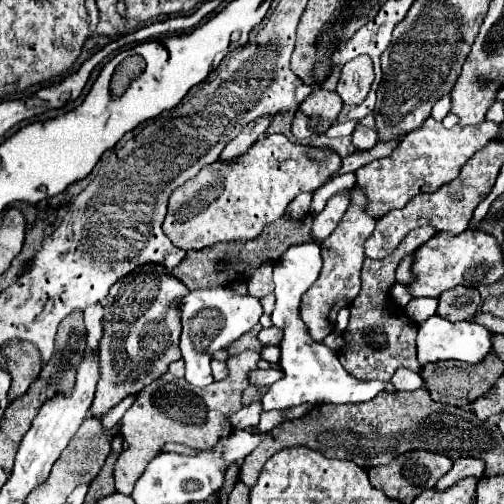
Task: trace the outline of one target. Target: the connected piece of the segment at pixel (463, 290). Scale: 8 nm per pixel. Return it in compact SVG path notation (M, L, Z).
M453 287L439 295L437 315L449 321L465 321L481 309L481 295L475 287Z

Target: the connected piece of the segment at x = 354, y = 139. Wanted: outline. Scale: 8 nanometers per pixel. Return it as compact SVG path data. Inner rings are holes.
M357 123L355 131L351 135L351 143L355 145L357 151L369 151L377 143L377 133L373 129L367 129L361 123Z

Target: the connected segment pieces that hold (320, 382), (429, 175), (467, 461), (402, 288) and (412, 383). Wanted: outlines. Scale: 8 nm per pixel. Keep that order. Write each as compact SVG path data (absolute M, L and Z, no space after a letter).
M285 333L281 341L281 369L283 379L273 383L263 395L263 411L285 409L301 403L321 405L321 403L363 403L371 401L375 395L385 391L385 381L359 381L349 375L343 365L339 365L337 353L321 343L313 343L309 333Z
M429 117L423 123L423 129L409 133L389 157L375 159L355 171L357 185L363 189L363 193L367 193L367 215L379 219L393 209L405 207L407 201L411 201L415 195L433 193L441 185L457 179L469 157L483 145L487 145L491 139L495 139L497 131L499 125L491 121L483 121L479 125L469 127L455 125L453 129L445 129L443 123Z
M463 457L463 459L455 461L455 463L453 463L453 469L451 469L445 477L441 477L441 479L437 481L435 489L437 489L437 491L445 491L445 489L453 487L457 481L467 479L467 477L477 477L477 479L481 479L481 477L483 477L483 461L473 459L473 457Z
M395 283L395 285L391 287L391 299L395 301L395 305L405 307L405 305L413 299L413 295L411 295L411 291L407 289L407 285L399 285L399 283Z
M399 367L391 379L391 383L395 385L395 389L399 391L415 391L419 387L423 387L423 379L419 373L411 371L411 369L405 369L405 367Z

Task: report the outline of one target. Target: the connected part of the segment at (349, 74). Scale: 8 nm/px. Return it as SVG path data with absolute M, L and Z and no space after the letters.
M359 55L343 65L337 93L347 105L359 105L367 97L373 83L373 63L367 55Z

